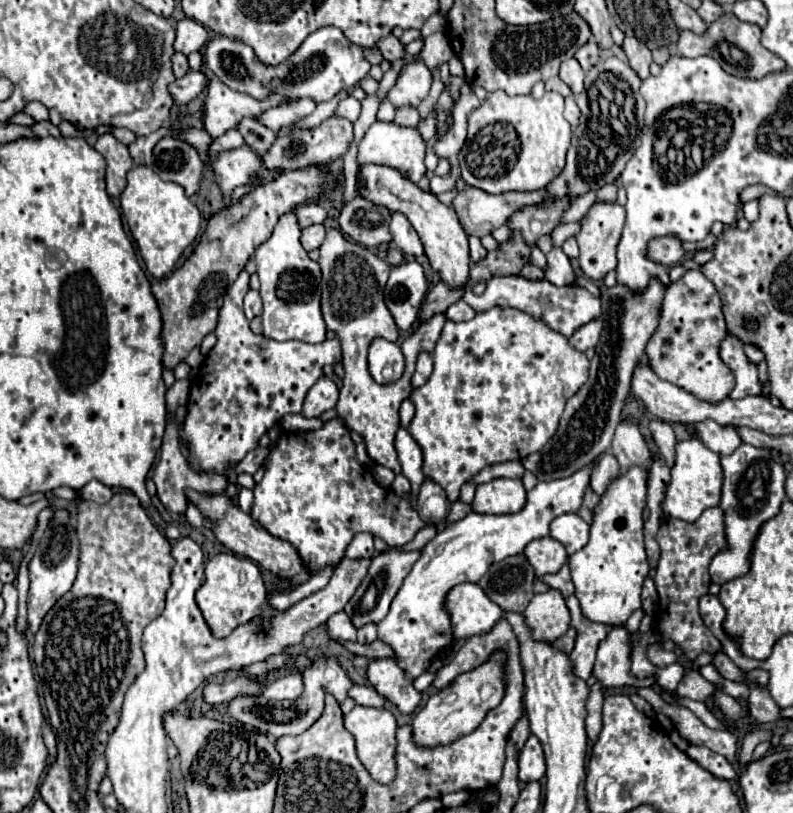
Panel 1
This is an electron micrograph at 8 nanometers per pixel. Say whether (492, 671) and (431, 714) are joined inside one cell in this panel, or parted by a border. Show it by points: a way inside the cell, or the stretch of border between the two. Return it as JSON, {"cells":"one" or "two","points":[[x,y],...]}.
{"cells":"one","points":[[468,693],[449,709]]}

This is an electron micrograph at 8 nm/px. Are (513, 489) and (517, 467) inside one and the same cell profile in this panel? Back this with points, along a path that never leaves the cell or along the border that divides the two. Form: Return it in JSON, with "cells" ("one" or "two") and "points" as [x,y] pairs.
{"cells":"two","points":[[477,485],[486,484],[488,481],[500,477],[522,478]]}

